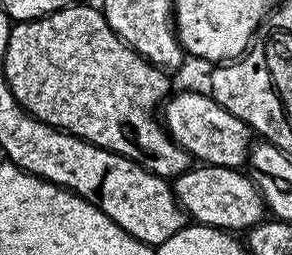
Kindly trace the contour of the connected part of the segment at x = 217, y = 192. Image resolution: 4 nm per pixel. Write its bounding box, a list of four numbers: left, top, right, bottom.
[172,164,264,230]

